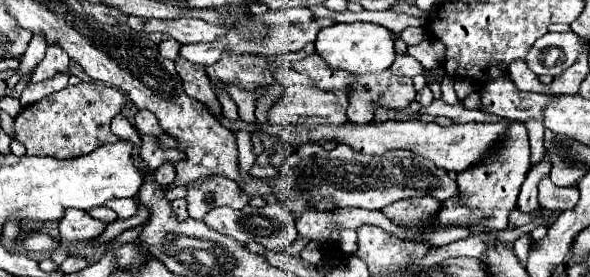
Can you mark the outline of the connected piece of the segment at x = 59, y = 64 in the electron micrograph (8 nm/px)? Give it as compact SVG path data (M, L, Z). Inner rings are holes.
M49 45L47 47L47 55L45 59L35 67L35 73L31 77L31 81L45 81L57 73L63 73L69 69L69 55L61 49L61 47L55 47L55 45Z

